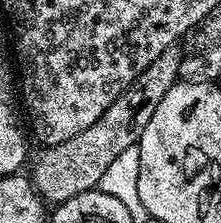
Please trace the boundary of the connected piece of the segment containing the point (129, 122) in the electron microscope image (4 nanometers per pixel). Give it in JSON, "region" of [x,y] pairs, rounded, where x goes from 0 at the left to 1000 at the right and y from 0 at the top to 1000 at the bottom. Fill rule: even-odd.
{"region":[[[801,211],[765,215],[742,224],[742,242],[724,242],[724,260],[706,260],[706,278],[670,278],[670,296],[652,296],[652,314],[633,314],[624,345],[588,372],[579,404],[561,404],[561,422],[543,422],[543,439],[525,439],[525,457],[507,457],[507,475],[489,475],[489,493],[471,493],[471,511],[452,511],[452,529],[434,529],[416,565],[398,565],[398,583],[308,619],[308,637],[186,668],[190,686],[154,735],[145,803],[154,843],[195,901],[258,924],[308,888],[344,888],[344,870],[430,857],[471,762],[561,673],[620,650],[633,601],[652,601],[652,565],[670,565],[706,475],[724,475],[724,453],[742,444],[742,422],[760,422],[760,404],[810,372],[805,318],[828,238],[805,229]]]}

